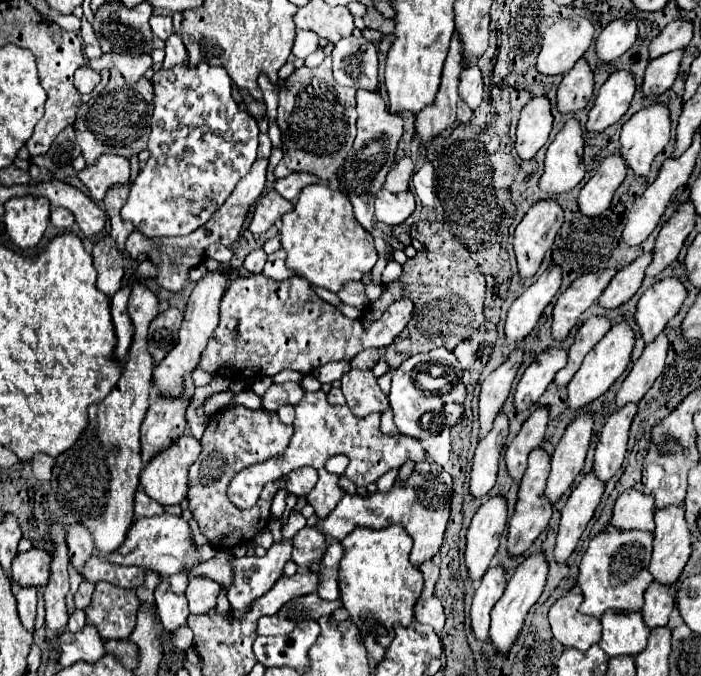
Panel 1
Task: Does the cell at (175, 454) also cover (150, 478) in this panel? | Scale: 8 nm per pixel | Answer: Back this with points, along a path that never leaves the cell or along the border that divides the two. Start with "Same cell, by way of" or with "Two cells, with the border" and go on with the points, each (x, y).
Same cell, by way of (159, 463)

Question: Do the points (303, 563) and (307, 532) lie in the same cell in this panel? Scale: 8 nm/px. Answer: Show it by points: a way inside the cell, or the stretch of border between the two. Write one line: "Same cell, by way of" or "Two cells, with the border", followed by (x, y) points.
Same cell, by way of (307, 546)

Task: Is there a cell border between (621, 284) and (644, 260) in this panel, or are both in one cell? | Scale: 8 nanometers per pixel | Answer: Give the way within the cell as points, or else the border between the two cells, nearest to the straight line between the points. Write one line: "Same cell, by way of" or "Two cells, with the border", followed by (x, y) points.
Same cell, by way of (631, 273)

